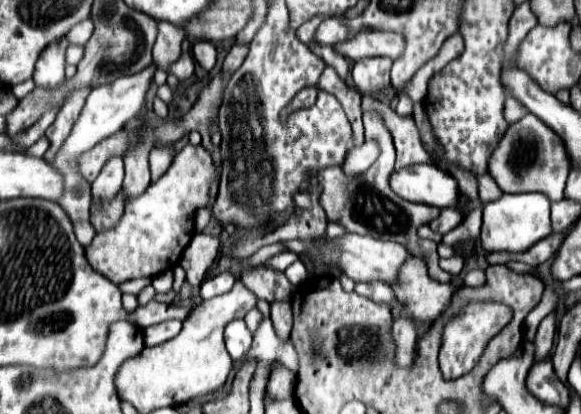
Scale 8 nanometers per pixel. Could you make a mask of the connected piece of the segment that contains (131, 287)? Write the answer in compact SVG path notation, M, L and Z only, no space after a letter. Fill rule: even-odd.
M141 277L141 279L133 279L133 281L125 281L125 283L121 283L119 287L123 289L123 293L133 293L133 295L139 295L147 285L151 285L151 279L145 279L145 277Z

